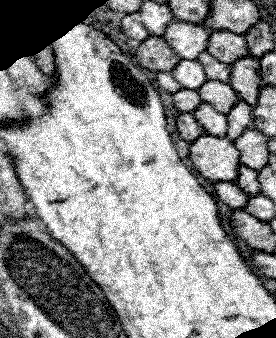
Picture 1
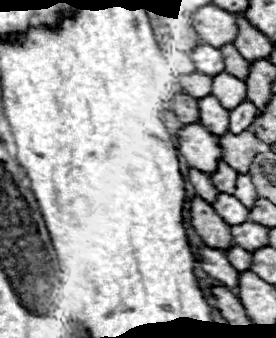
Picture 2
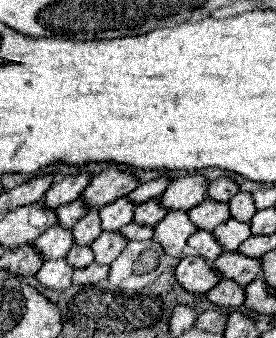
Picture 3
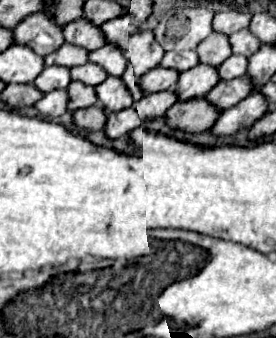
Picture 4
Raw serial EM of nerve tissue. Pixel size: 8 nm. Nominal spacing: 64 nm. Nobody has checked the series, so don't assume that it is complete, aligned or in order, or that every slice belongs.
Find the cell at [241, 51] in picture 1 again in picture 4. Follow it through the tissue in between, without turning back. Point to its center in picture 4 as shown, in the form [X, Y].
[38, 30]

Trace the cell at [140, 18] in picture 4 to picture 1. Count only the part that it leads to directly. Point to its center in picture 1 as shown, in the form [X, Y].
[270, 116]

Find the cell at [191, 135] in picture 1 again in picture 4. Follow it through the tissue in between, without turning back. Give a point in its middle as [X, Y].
[90, 119]

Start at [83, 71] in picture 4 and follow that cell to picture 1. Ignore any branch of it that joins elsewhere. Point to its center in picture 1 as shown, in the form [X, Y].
[221, 94]

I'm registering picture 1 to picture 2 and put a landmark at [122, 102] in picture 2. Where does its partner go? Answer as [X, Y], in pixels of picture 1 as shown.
[115, 123]

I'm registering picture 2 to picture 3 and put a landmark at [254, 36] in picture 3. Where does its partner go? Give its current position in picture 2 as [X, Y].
[22, 87]

